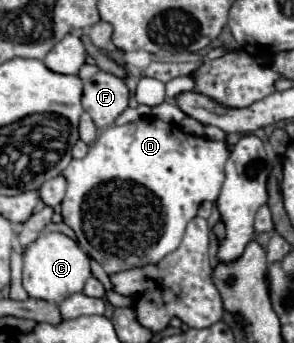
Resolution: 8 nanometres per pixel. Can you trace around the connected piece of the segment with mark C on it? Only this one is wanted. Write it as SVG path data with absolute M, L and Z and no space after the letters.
M61 232L41 234L33 244L27 246L27 252L23 256L23 288L29 292L31 298L41 298L59 304L71 294L83 290L85 280L91 276L89 264L91 258L79 248L77 240Z

